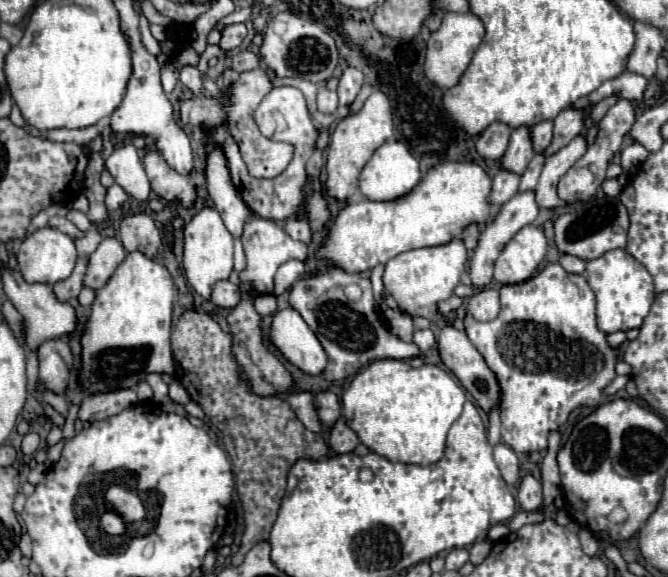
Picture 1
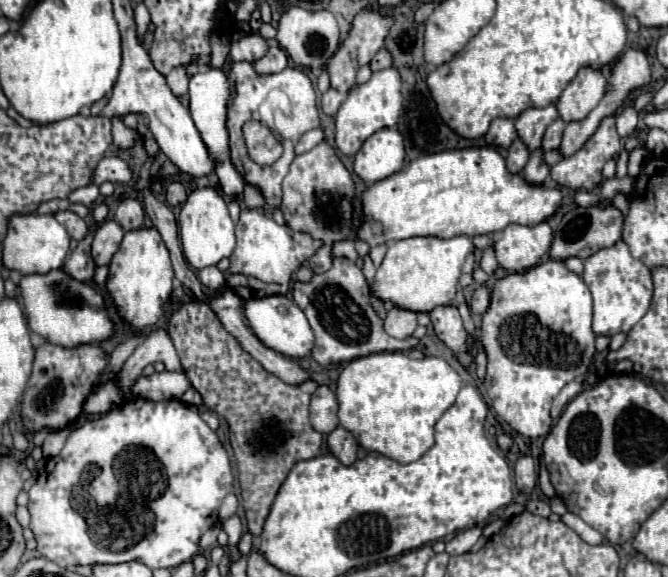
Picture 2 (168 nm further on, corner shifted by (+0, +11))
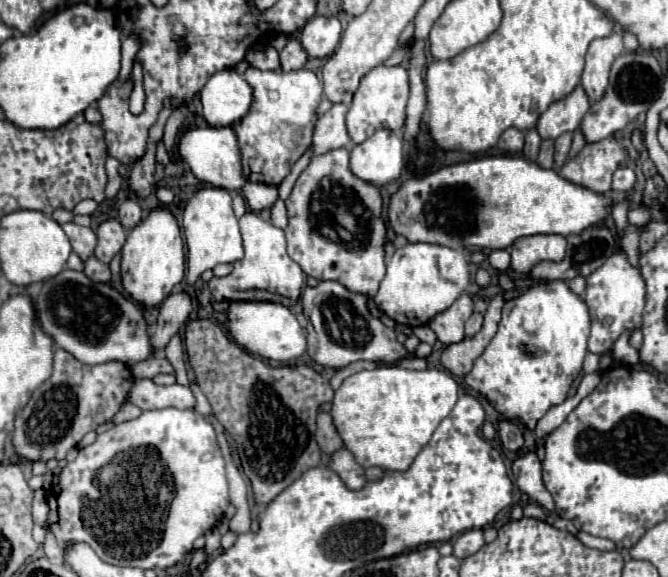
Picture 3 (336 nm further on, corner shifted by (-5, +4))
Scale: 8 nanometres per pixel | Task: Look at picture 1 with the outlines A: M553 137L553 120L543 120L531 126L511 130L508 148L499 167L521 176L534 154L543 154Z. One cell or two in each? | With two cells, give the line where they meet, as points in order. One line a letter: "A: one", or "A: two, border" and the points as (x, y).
A: two, border (529, 126), (528, 135), (534, 153)

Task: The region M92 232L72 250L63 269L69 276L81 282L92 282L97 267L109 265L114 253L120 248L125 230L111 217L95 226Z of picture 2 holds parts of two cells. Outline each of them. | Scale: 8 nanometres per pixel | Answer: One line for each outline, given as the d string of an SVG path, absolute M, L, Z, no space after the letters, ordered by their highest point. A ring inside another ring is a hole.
M111 217L95 226L92 230L91 256L96 267L109 265L114 253L120 248L125 230Z
M90 233L82 241L77 241L78 245L72 250L65 263L63 269L69 276L73 276L75 280L81 282L92 282L95 271L97 270L96 263L91 256L91 243L93 235Z

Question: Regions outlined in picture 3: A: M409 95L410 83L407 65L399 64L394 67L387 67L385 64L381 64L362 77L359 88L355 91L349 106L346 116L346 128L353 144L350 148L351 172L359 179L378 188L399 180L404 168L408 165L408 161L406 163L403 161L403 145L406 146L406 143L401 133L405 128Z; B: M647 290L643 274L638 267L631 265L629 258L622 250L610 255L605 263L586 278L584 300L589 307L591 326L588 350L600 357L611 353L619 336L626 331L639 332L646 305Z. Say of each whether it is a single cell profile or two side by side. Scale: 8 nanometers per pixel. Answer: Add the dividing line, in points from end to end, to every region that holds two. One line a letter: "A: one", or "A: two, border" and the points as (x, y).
A: two, border (400, 135), (391, 129), (380, 127), (370, 136), (353, 145)
B: one

